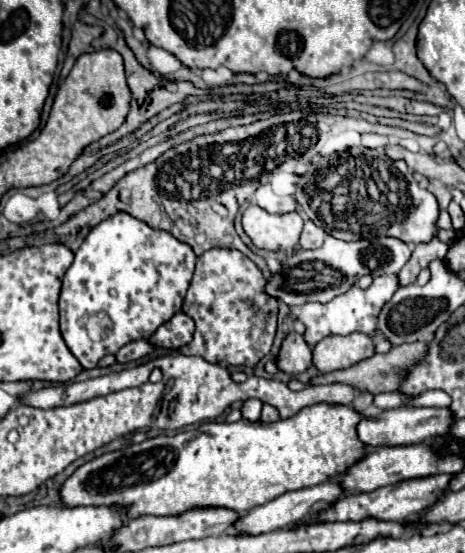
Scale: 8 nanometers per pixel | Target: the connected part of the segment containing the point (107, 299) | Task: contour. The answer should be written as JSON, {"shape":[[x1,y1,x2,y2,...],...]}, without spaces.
{"shape":[[114,213,112,217,100,221,100,225,92,227,88,237,76,251,74,263,64,275,60,295,62,335,80,365,84,369,94,369,104,355,114,355,130,341,148,339,174,313,182,311,182,301,190,287,194,263,196,253,190,245,184,245,164,229,152,229,144,225,144,221,132,217,130,213]]}

